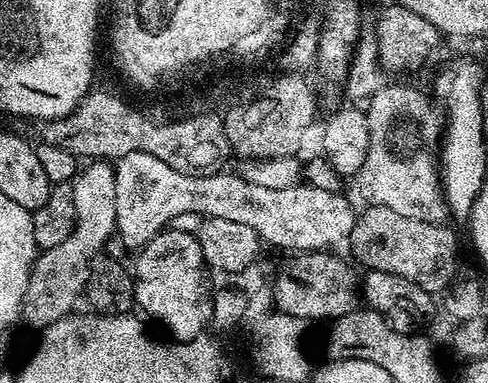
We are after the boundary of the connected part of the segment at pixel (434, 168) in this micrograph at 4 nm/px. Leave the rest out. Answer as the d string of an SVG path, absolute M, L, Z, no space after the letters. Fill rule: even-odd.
M391 83L381 87L366 103L370 149L358 176L360 195L369 206L386 205L388 209L394 209L394 213L402 213L402 217L414 217L414 221L445 222L450 212L443 194L438 160L438 150L445 134L445 116L441 108L431 98L428 100L418 88Z

